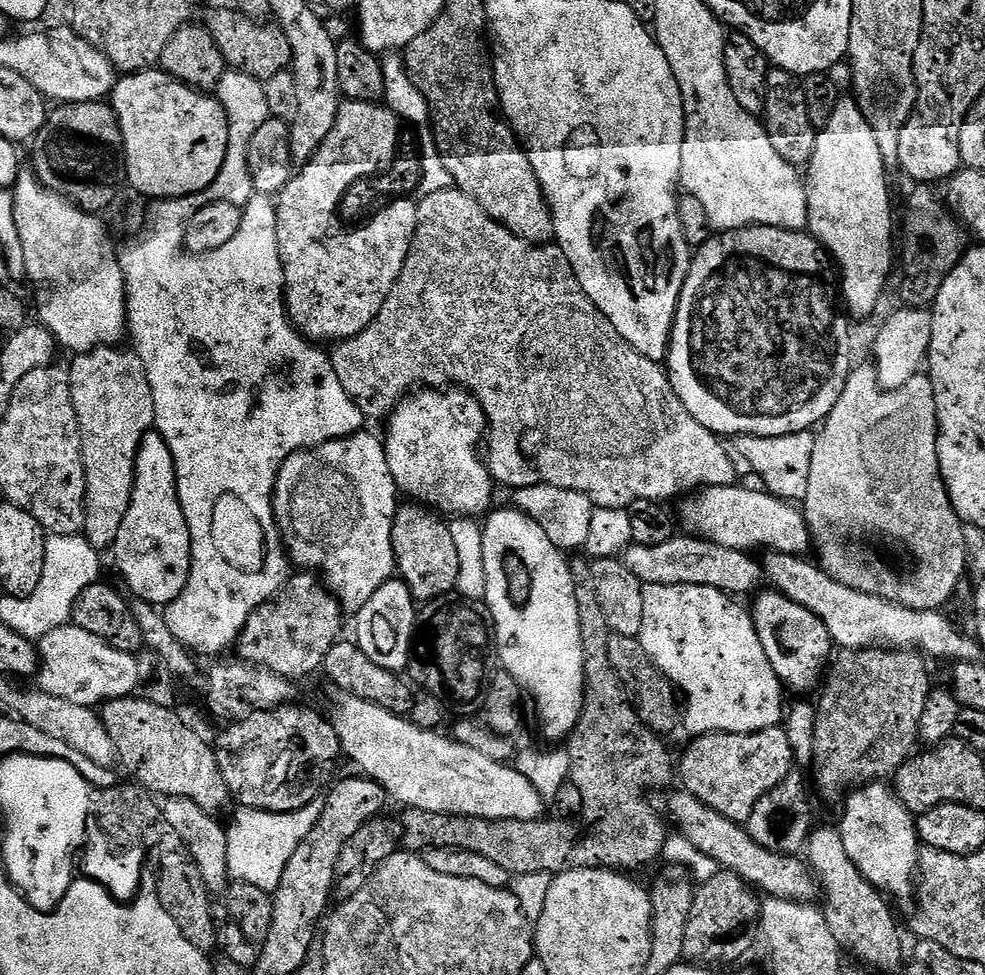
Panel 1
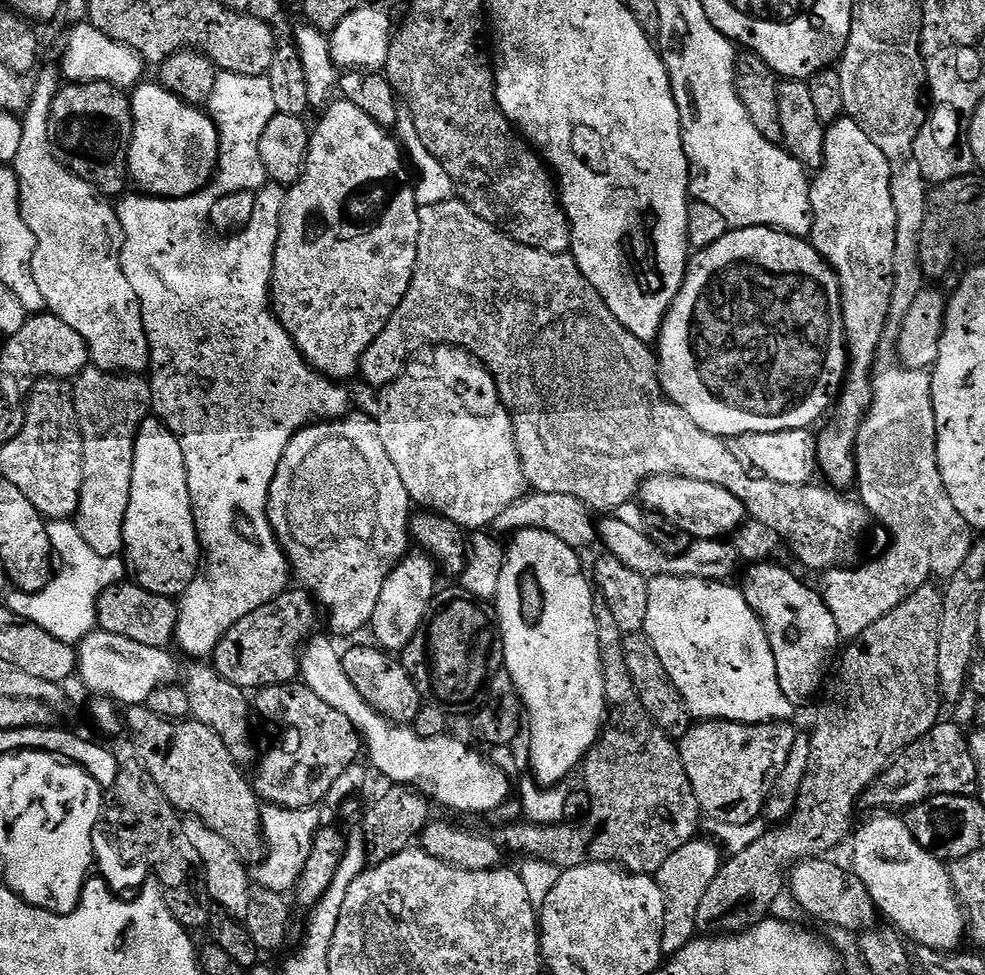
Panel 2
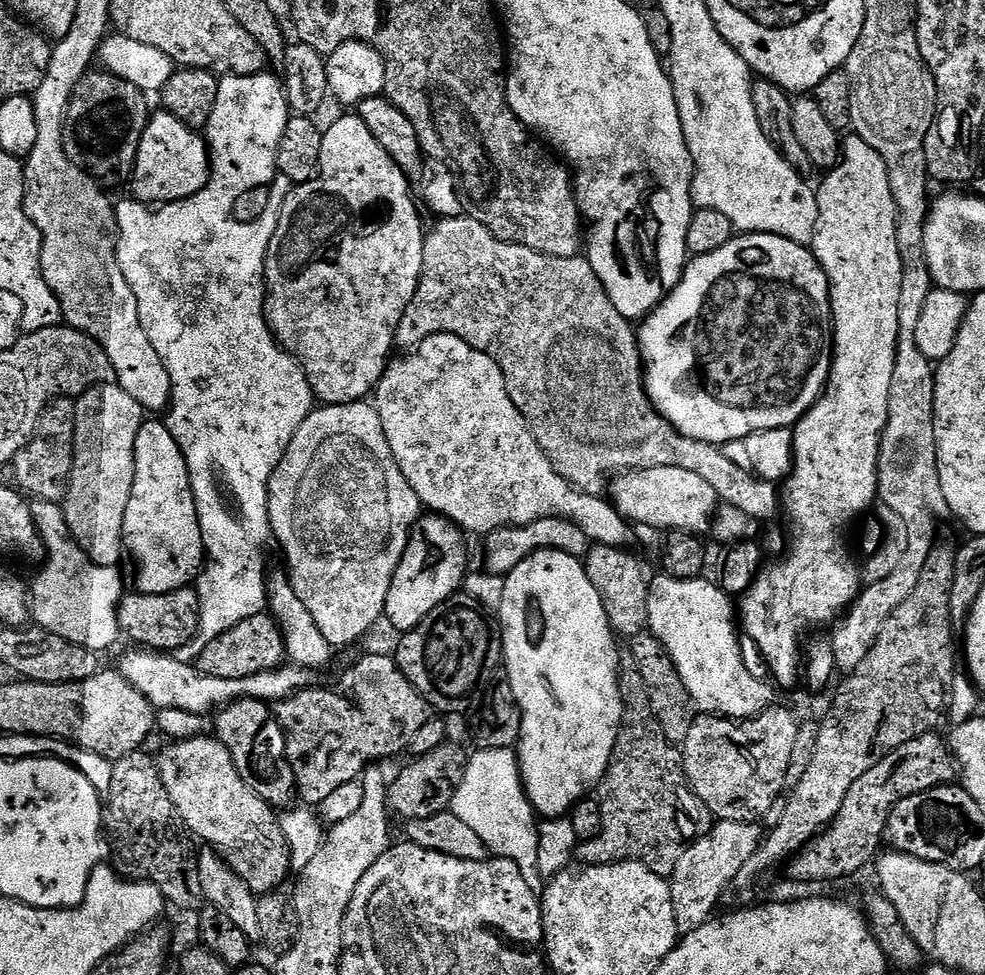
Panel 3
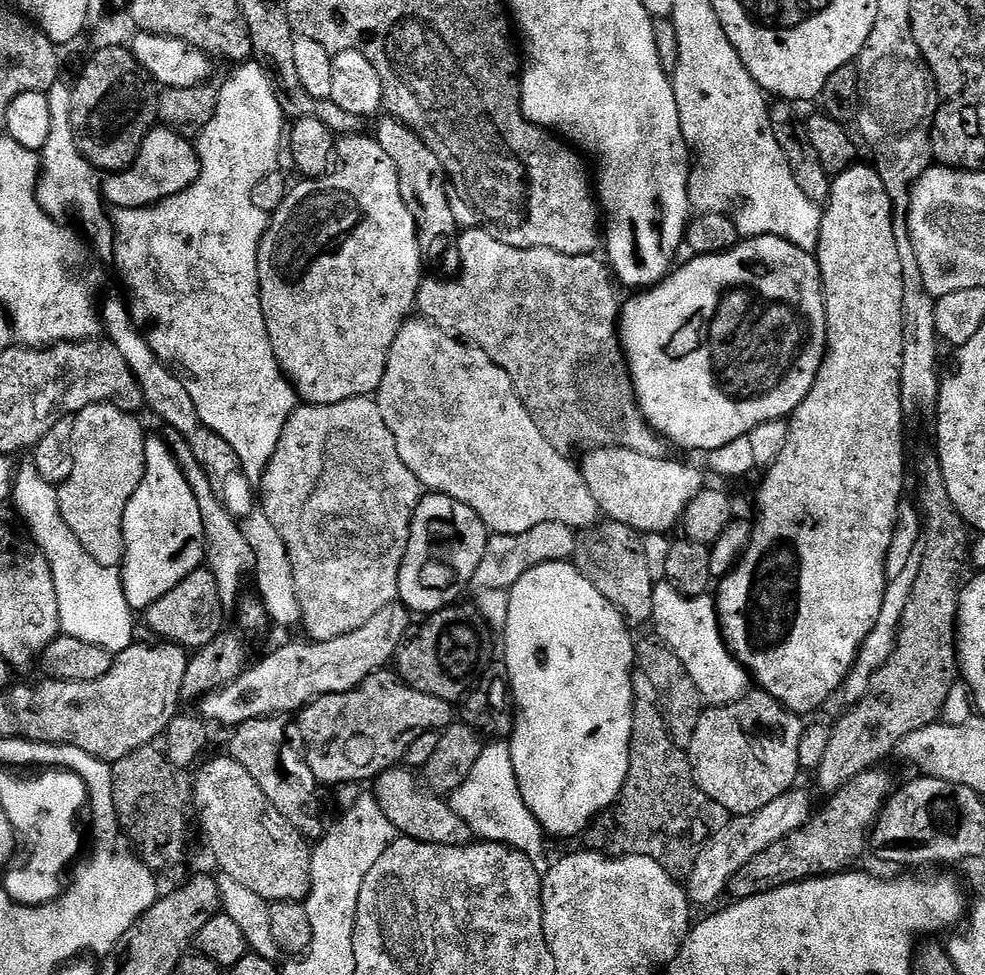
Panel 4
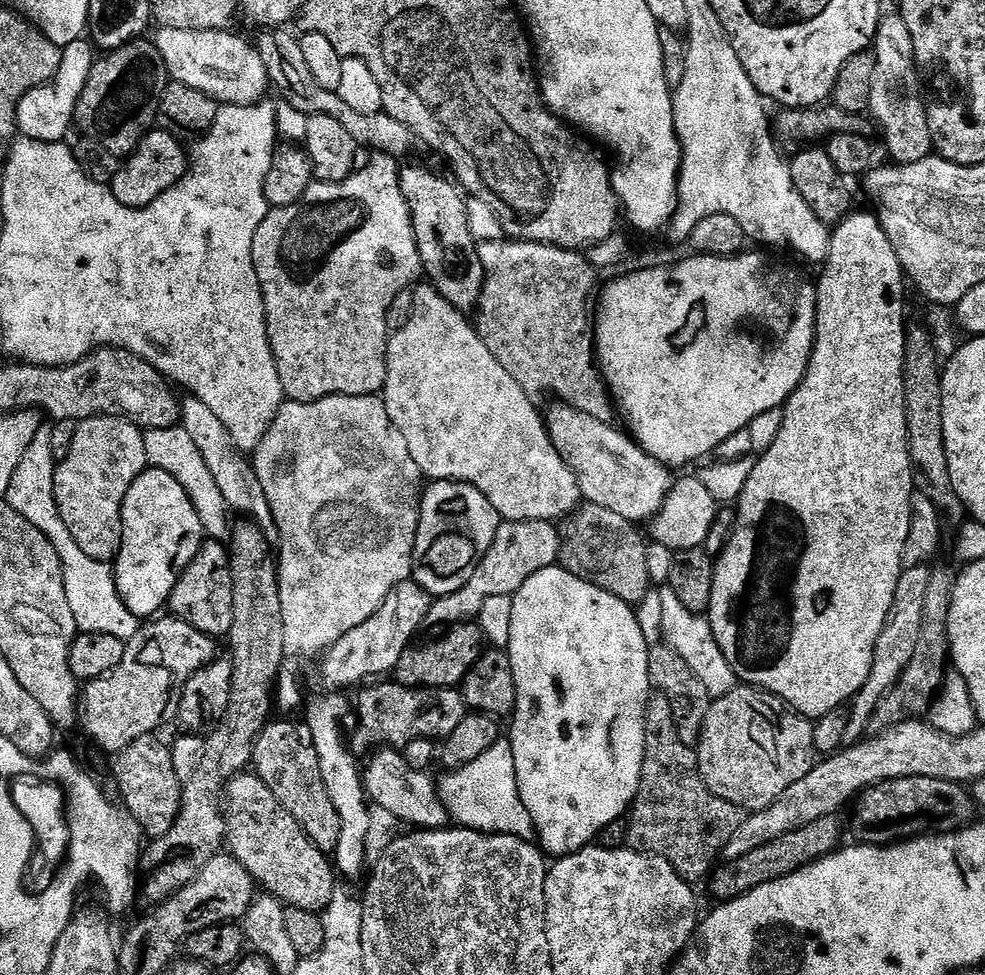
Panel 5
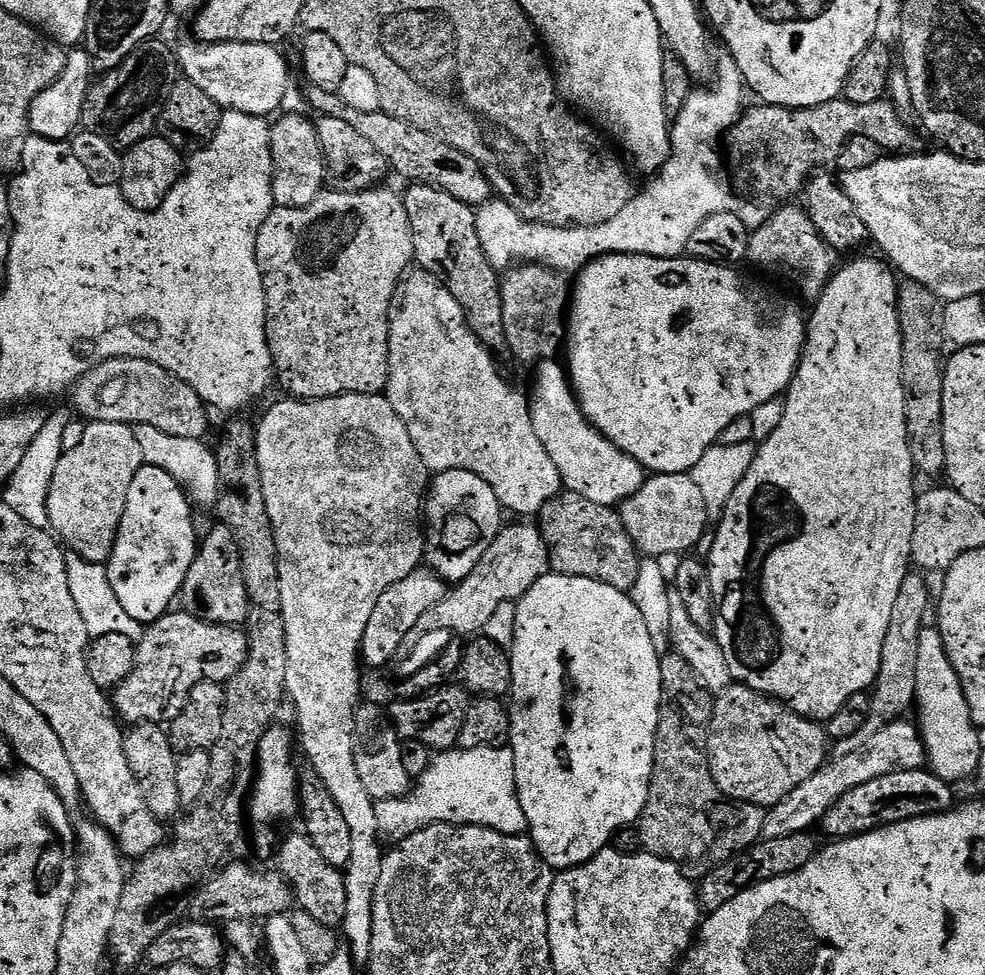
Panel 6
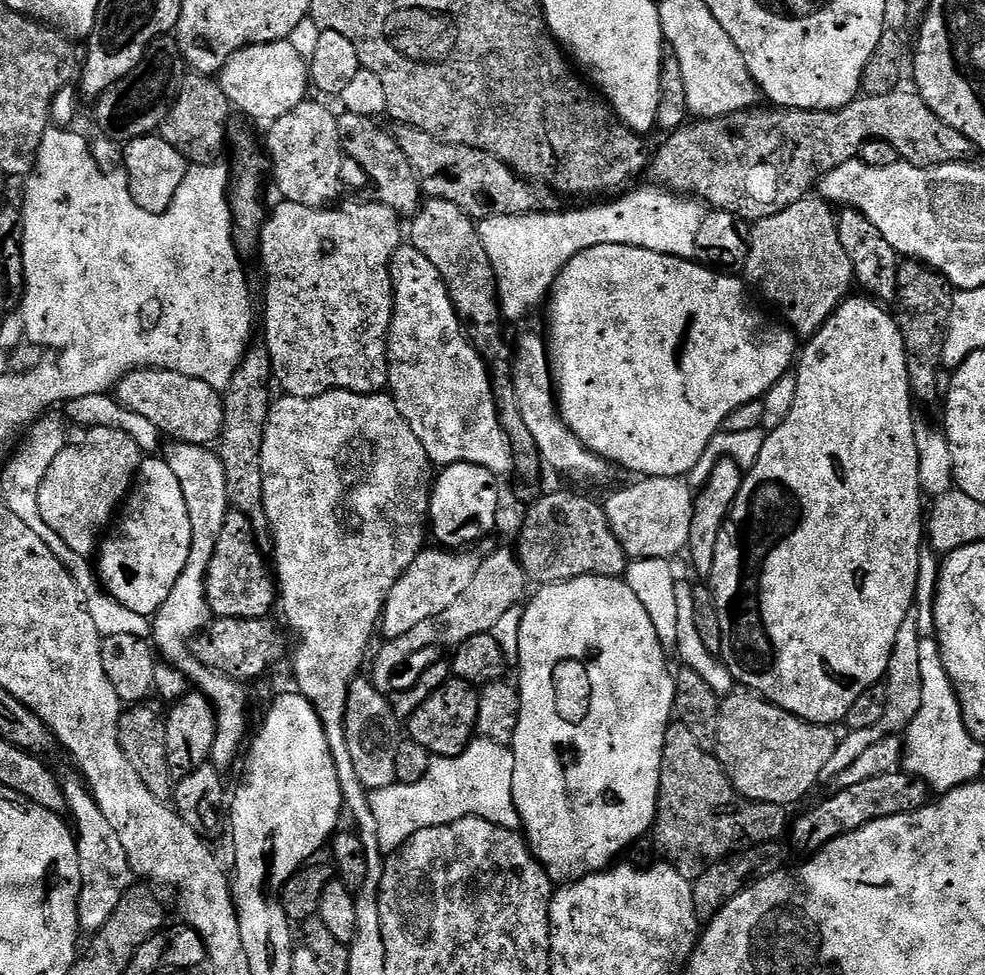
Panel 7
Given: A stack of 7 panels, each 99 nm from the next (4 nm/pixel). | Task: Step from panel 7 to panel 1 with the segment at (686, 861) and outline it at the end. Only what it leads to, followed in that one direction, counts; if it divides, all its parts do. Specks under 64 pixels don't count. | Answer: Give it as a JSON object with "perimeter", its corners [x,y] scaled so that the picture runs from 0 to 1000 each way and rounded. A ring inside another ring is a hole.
{"perimeter":[[[584,572],[580,575],[581,592],[585,598],[585,612],[587,613],[587,634],[591,642],[591,663],[593,664],[593,723],[591,724],[591,732],[589,739],[581,754],[575,760],[575,768],[579,775],[579,801],[583,806],[587,806],[591,810],[591,827],[593,828],[591,836],[587,843],[574,843],[569,839],[549,839],[547,841],[490,841],[489,839],[477,839],[476,837],[458,837],[457,835],[445,835],[437,831],[424,831],[423,829],[410,829],[410,845],[408,841],[408,866],[413,873],[423,876],[429,876],[439,870],[460,870],[461,872],[473,872],[477,876],[489,876],[489,880],[497,880],[497,884],[503,884],[504,887],[510,888],[510,892],[514,892],[517,899],[528,897],[551,898],[553,896],[562,899],[572,894],[579,892],[591,892],[592,890],[615,890],[618,892],[628,892],[634,896],[646,896],[649,890],[654,890],[657,886],[662,886],[674,874],[674,865],[678,862],[678,849],[675,838],[666,834],[666,829],[657,821],[654,815],[657,812],[666,812],[669,808],[674,808],[682,800],[682,792],[684,796],[684,779],[682,784],[682,775],[678,772],[678,767],[673,763],[671,756],[667,752],[661,751],[654,742],[652,736],[646,730],[646,726],[642,723],[638,716],[637,710],[634,709],[634,704],[630,702],[627,691],[623,687],[623,683],[619,683],[619,654],[623,651],[617,645],[615,638],[615,630],[611,630],[611,617],[607,617],[607,605],[603,605],[603,593],[601,592],[600,577],[594,572]]]}

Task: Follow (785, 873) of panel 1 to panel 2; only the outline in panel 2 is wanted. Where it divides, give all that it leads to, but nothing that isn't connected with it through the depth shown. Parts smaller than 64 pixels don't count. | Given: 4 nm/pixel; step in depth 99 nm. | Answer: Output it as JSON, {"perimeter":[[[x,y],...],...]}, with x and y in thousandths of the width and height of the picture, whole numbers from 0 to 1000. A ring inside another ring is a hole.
{"perimeter":[[[829,880],[813,882],[802,894],[802,915],[808,927],[820,939],[834,944],[837,948],[846,948],[849,952],[858,952],[861,956],[876,958],[890,951],[891,934],[879,909],[860,889],[852,890],[844,886],[844,881]]]}

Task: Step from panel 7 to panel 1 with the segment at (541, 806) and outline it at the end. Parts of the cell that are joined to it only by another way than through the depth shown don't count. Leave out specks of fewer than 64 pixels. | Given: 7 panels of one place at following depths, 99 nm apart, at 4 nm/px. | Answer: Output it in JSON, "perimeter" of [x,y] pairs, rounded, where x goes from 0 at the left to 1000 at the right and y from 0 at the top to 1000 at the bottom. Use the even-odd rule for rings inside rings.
{"perimeter":[[[515,520],[509,525],[501,524],[489,537],[489,566],[493,571],[490,618],[494,619],[499,631],[502,669],[507,680],[508,677],[512,680],[509,681],[511,688],[524,696],[539,721],[540,718],[544,721],[553,757],[573,761],[587,745],[593,723],[593,664],[581,579],[578,571],[573,571],[576,569],[558,556],[556,546],[545,533],[539,533],[533,525],[525,525],[523,520]]]}

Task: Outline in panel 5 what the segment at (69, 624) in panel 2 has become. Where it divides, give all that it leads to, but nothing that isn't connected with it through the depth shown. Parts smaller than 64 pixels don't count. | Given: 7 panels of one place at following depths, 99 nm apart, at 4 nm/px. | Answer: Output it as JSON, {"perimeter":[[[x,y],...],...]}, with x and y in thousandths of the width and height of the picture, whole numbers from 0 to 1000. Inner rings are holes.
{"perimeter":[[[43,437],[39,445],[35,445],[35,453],[30,453],[30,462],[22,474],[18,474],[18,482],[14,482],[14,490],[10,490],[10,503],[7,507],[9,519],[30,539],[35,539],[47,550],[51,560],[59,564],[59,572],[63,576],[64,600],[70,614],[71,626],[75,629],[77,643],[82,649],[111,650],[127,658],[134,656],[139,649],[142,636],[130,626],[119,607],[117,588],[111,577],[99,576],[83,564],[79,564],[79,556],[71,552],[71,544],[63,535],[59,527],[59,519],[55,511],[55,490],[57,489],[58,471],[53,467],[52,438]]]}

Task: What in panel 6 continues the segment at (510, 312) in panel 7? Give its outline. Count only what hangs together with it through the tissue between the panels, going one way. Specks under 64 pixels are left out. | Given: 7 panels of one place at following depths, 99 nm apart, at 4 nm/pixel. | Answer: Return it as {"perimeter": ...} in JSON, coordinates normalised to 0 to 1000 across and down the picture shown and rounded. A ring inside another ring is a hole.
{"perimeter":[[[741,59],[730,63],[729,73],[722,83],[723,94],[711,94],[705,92],[701,101],[696,101],[696,109],[692,111],[689,118],[684,121],[680,134],[682,137],[682,158],[678,167],[665,177],[662,190],[654,198],[643,200],[642,206],[619,228],[610,230],[590,230],[588,232],[570,232],[568,230],[544,230],[527,222],[516,206],[511,203],[501,204],[498,207],[486,210],[482,214],[483,231],[485,232],[485,244],[489,248],[489,256],[495,268],[505,277],[516,277],[521,273],[551,273],[560,275],[570,281],[588,280],[596,271],[608,263],[619,263],[621,261],[648,261],[649,263],[676,263],[686,265],[697,255],[701,244],[721,219],[733,219],[744,217],[757,228],[760,236],[773,234],[780,225],[781,214],[766,209],[763,205],[754,205],[751,201],[743,201],[743,193],[735,186],[731,177],[731,156],[727,153],[727,147],[732,147],[733,141],[742,133],[757,114],[755,107],[755,94],[757,98],[757,87],[749,68]]]}

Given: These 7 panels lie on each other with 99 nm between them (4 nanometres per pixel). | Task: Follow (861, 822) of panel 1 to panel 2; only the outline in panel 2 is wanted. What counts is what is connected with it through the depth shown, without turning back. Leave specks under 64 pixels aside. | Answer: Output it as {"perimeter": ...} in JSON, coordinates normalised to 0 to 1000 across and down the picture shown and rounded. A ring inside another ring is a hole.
{"perimeter":[[[895,833],[889,836],[885,841],[881,842],[873,851],[872,849],[868,852],[865,859],[865,876],[867,878],[867,887],[865,887],[865,893],[868,895],[869,899],[875,904],[876,908],[880,911],[880,916],[883,917],[884,923],[887,924],[890,934],[897,941],[897,938],[903,943],[901,944],[914,958],[925,967],[930,966],[933,971],[948,973],[950,976],[968,976],[970,977],[975,971],[975,967],[980,967],[981,964],[981,936],[976,928],[975,922],[971,920],[971,914],[966,908],[966,895],[957,886],[957,883],[951,881],[950,878],[944,877],[938,869],[934,868],[927,856],[924,855],[923,847],[921,842],[917,838],[910,838],[913,836]]]}

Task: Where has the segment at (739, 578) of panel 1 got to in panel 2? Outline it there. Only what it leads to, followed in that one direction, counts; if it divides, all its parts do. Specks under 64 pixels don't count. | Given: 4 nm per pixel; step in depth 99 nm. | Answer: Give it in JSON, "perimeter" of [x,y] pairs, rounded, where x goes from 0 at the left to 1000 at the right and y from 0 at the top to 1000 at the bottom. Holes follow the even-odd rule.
{"perimeter":[[[613,531],[607,537],[607,554],[611,559],[613,557],[612,565],[618,570],[627,572],[627,576],[631,576],[631,581],[640,581],[640,585],[644,585],[644,589],[652,589],[656,592],[664,591],[691,591],[692,593],[713,593],[714,595],[730,595],[732,597],[742,596],[743,590],[747,587],[747,578],[749,579],[749,571],[747,563],[743,561],[742,557],[736,556],[734,553],[730,554],[709,554],[704,553],[698,559],[698,563],[687,570],[675,570],[674,565],[663,558],[657,545],[649,546],[643,541],[624,531]]]}

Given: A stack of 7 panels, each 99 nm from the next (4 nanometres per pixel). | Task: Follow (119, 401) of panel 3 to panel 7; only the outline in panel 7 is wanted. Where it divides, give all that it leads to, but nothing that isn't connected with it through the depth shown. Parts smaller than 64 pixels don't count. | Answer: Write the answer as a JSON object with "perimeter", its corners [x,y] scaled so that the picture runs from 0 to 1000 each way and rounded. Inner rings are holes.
{"perimeter":[[[122,437],[108,439],[90,439],[87,453],[83,457],[66,457],[63,466],[55,470],[51,482],[47,482],[47,490],[43,490],[43,498],[39,498],[39,523],[43,523],[43,535],[71,560],[71,564],[87,571],[98,565],[108,543],[115,536],[120,522],[125,518],[129,508],[136,499],[138,484],[142,480],[144,465],[138,456],[138,447]]]}

